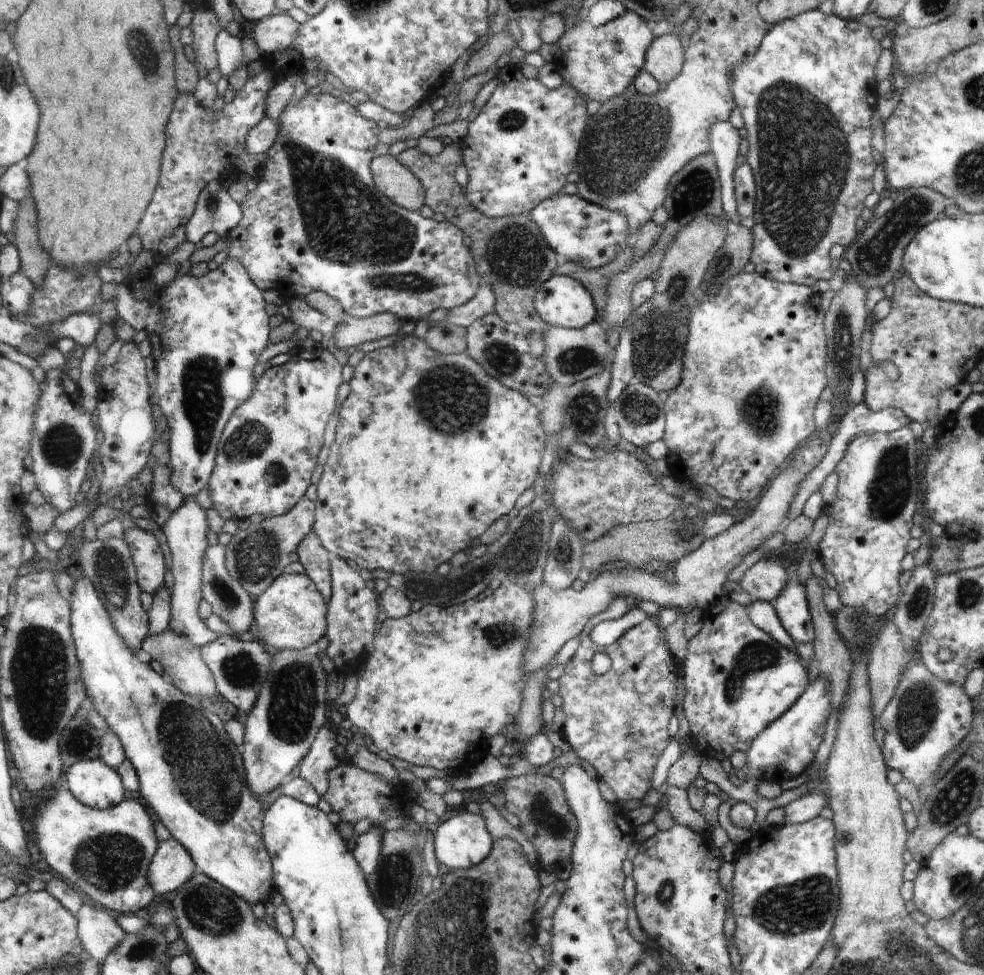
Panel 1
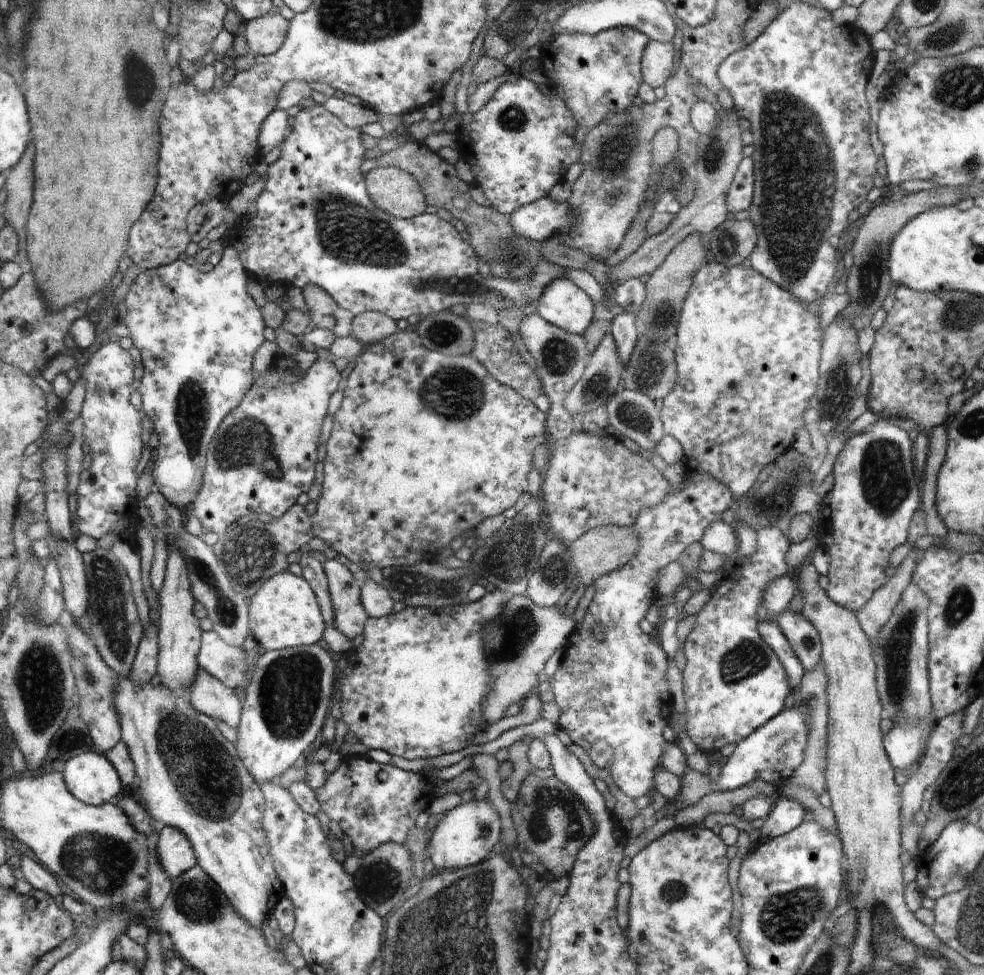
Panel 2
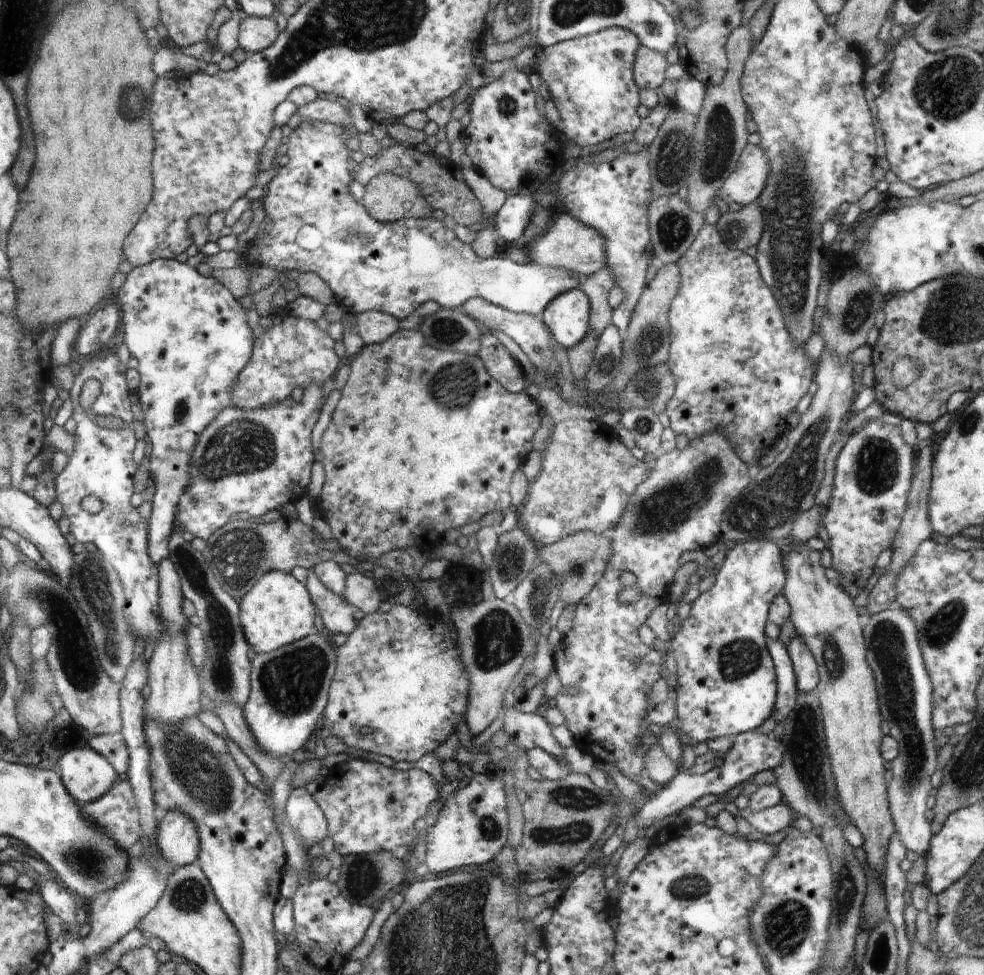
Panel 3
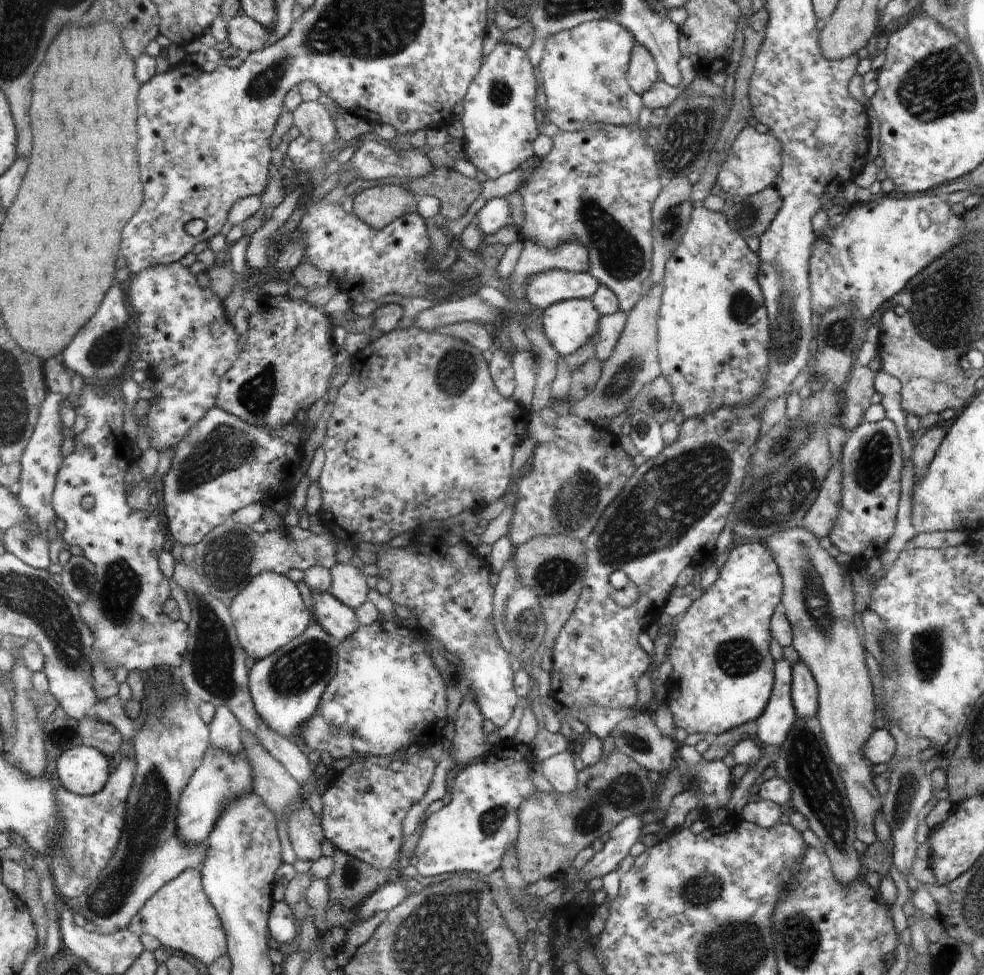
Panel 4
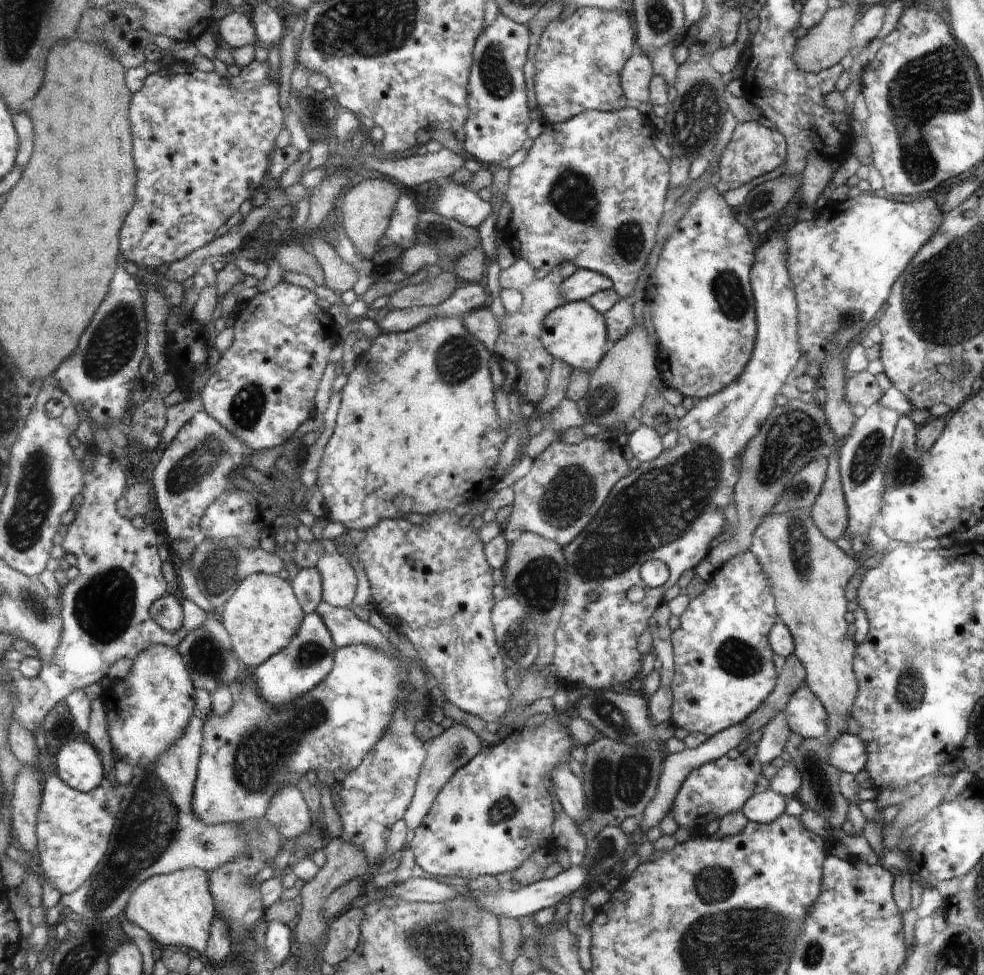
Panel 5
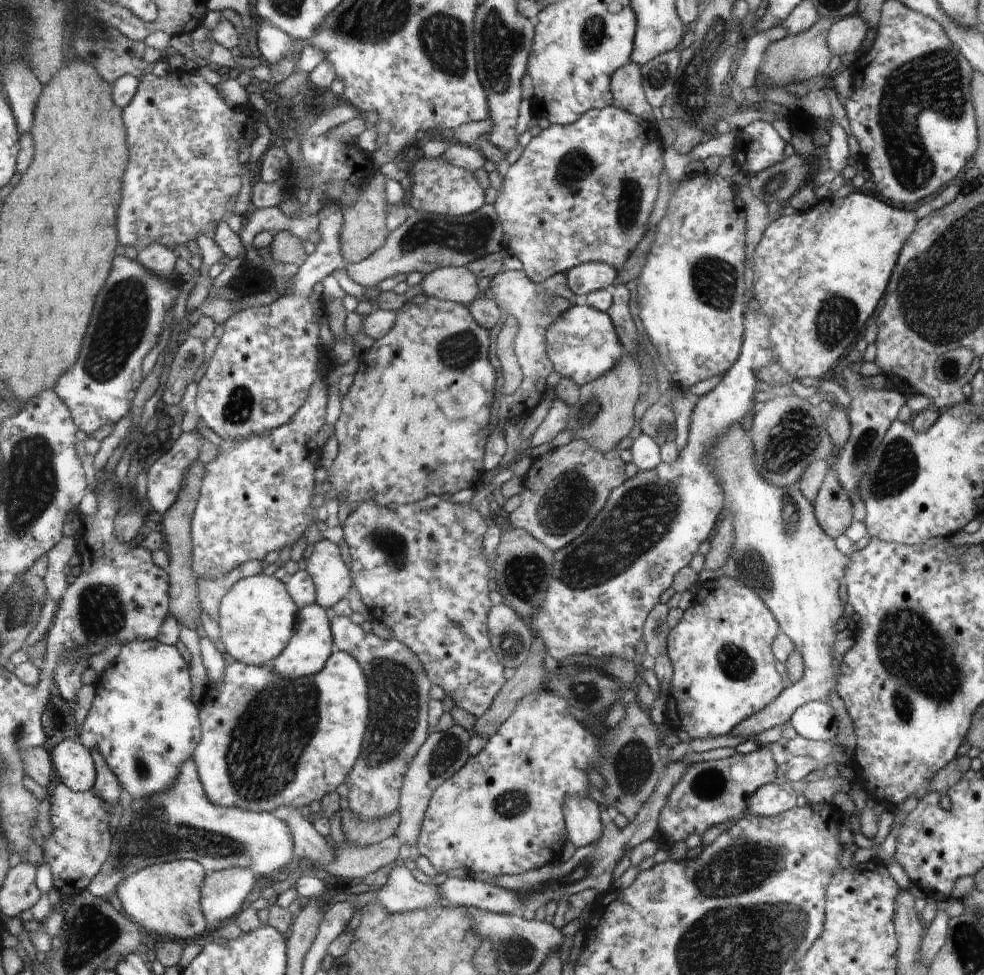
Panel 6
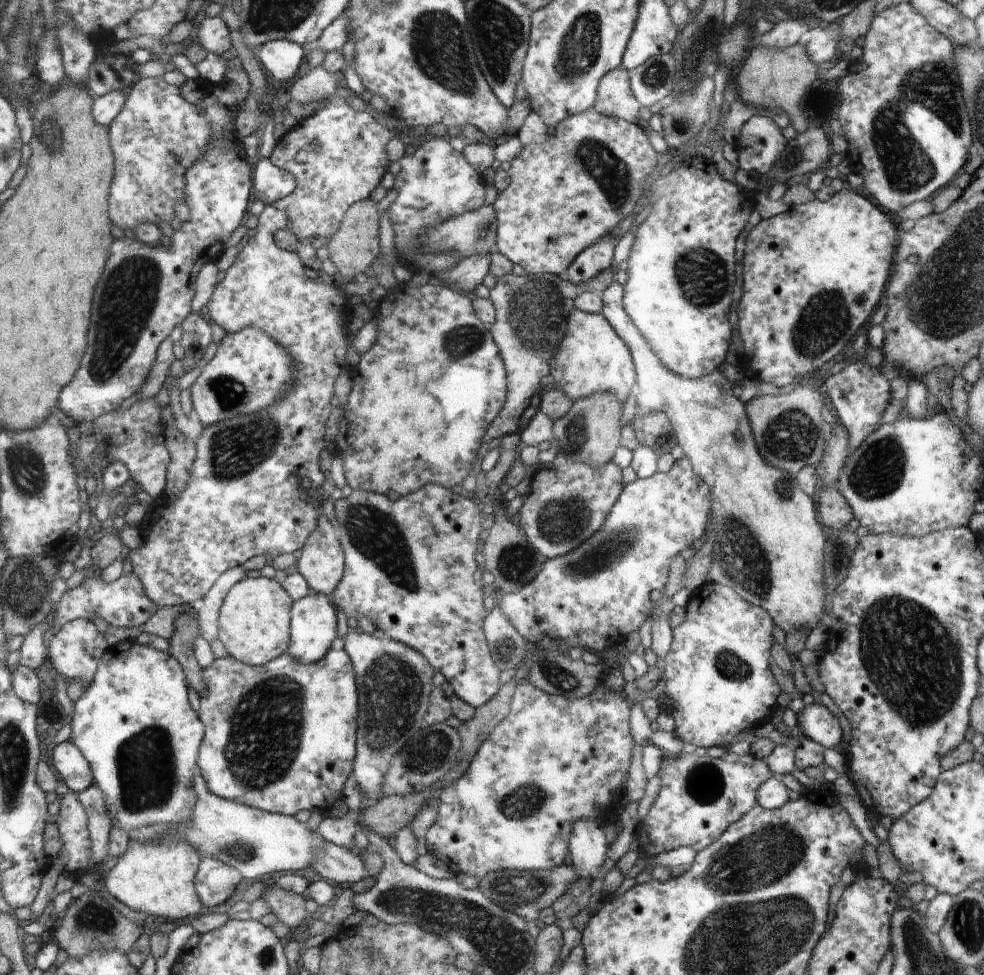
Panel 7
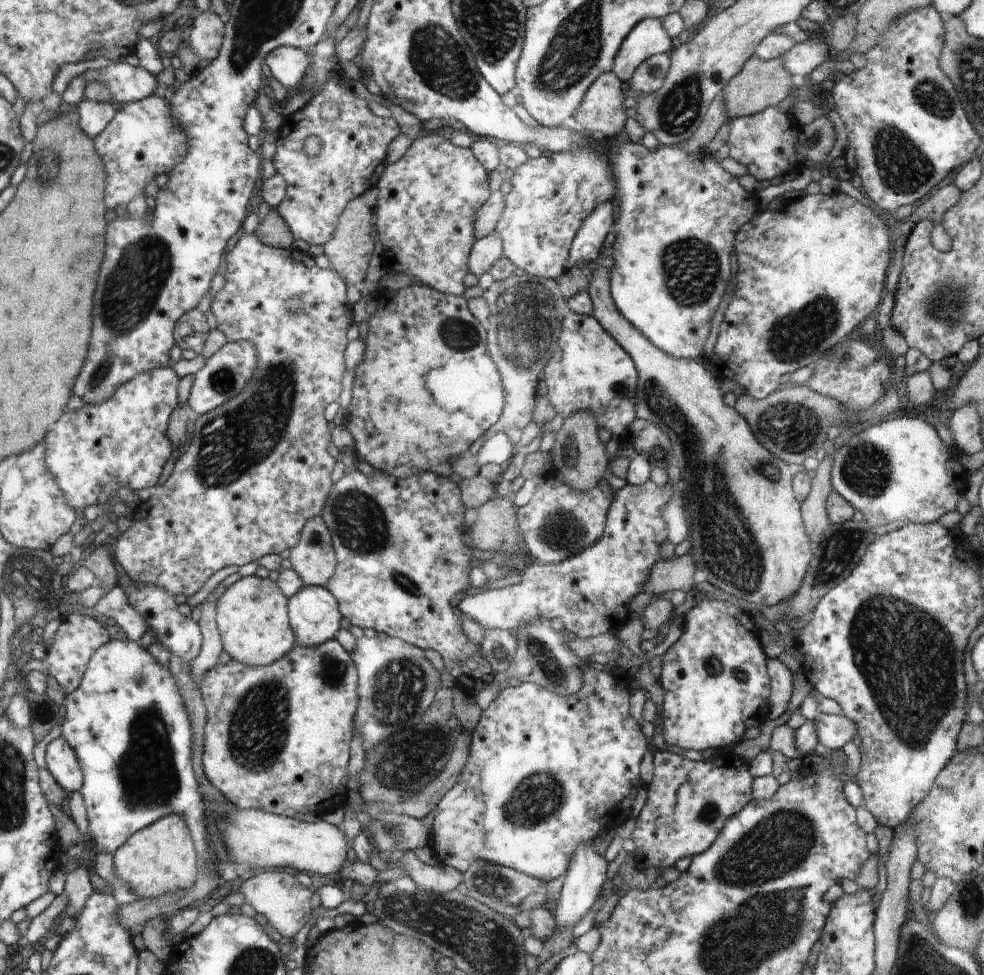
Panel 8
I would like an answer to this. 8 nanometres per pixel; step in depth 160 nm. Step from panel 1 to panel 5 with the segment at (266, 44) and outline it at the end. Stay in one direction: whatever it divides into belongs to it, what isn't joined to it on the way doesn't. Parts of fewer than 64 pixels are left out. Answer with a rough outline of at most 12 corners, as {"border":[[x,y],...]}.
{"border":[[247,9],[224,14],[221,40],[233,49],[257,43]]}

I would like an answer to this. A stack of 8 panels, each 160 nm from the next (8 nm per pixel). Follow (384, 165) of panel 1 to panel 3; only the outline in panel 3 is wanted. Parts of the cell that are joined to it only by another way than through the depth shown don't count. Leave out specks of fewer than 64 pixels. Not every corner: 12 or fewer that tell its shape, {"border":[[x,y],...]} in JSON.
{"border":[[374,175],[361,201],[382,222],[432,217],[411,179]]}

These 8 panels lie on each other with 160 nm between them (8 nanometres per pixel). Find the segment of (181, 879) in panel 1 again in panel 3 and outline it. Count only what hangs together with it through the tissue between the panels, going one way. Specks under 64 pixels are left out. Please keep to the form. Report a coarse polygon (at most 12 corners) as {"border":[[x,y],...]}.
{"border":[[181,811],[157,826],[158,848],[176,868],[198,863],[198,827]]}

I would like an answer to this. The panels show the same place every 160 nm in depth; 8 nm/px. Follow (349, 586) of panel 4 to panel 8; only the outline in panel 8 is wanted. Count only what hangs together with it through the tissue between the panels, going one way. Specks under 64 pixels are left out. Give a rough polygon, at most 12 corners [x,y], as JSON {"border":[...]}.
{"border":[[311,518],[290,551],[304,585],[326,586],[338,568],[327,523]]}

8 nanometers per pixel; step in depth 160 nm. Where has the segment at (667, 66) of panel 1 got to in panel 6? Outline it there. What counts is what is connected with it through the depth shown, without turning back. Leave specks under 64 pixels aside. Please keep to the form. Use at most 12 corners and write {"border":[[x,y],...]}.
{"border":[[635,63],[611,79],[614,106],[643,121],[651,119]]}

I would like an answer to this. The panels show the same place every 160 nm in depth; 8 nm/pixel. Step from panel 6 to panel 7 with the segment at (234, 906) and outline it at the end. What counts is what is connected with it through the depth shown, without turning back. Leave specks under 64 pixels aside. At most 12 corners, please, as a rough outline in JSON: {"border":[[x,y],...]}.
{"border":[[201,857],[195,886],[214,908],[240,884],[239,870]]}

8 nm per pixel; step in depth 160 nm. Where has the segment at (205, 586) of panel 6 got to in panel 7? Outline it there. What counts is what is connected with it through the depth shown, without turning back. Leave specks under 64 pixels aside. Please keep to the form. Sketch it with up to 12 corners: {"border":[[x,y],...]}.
{"border":[[242,565],[228,569],[196,604],[201,637],[219,636],[227,594],[246,578]]}

